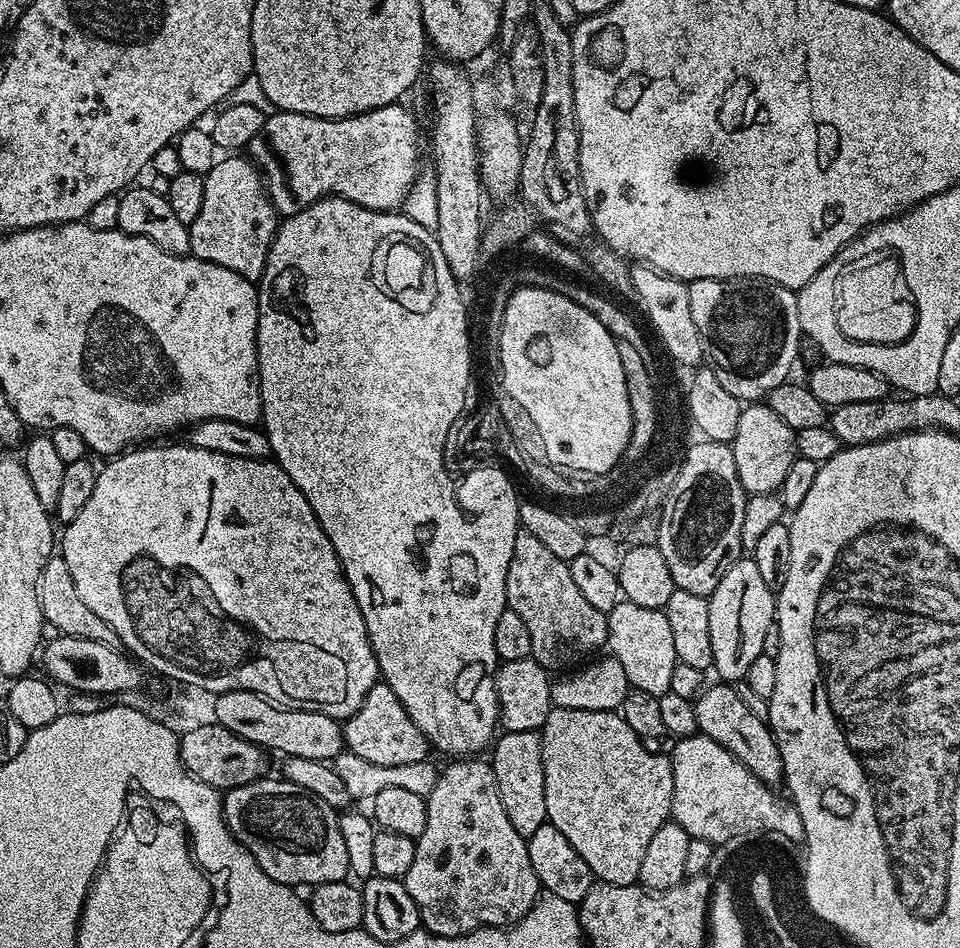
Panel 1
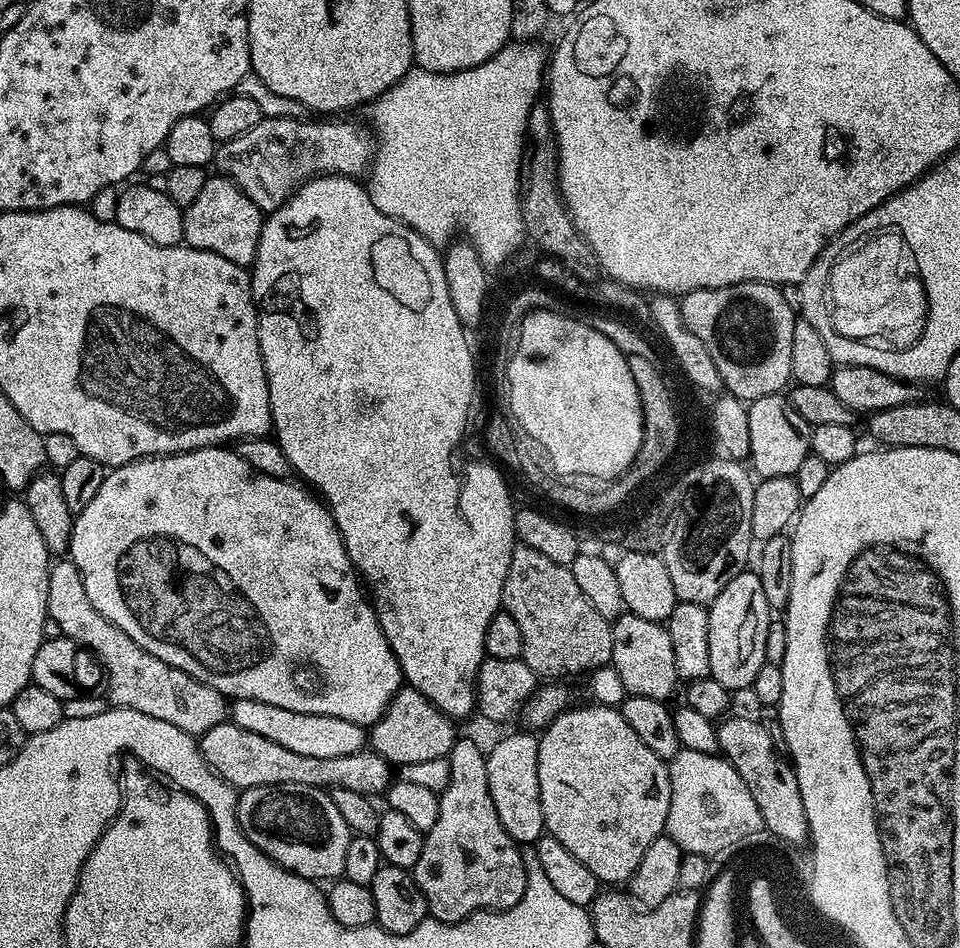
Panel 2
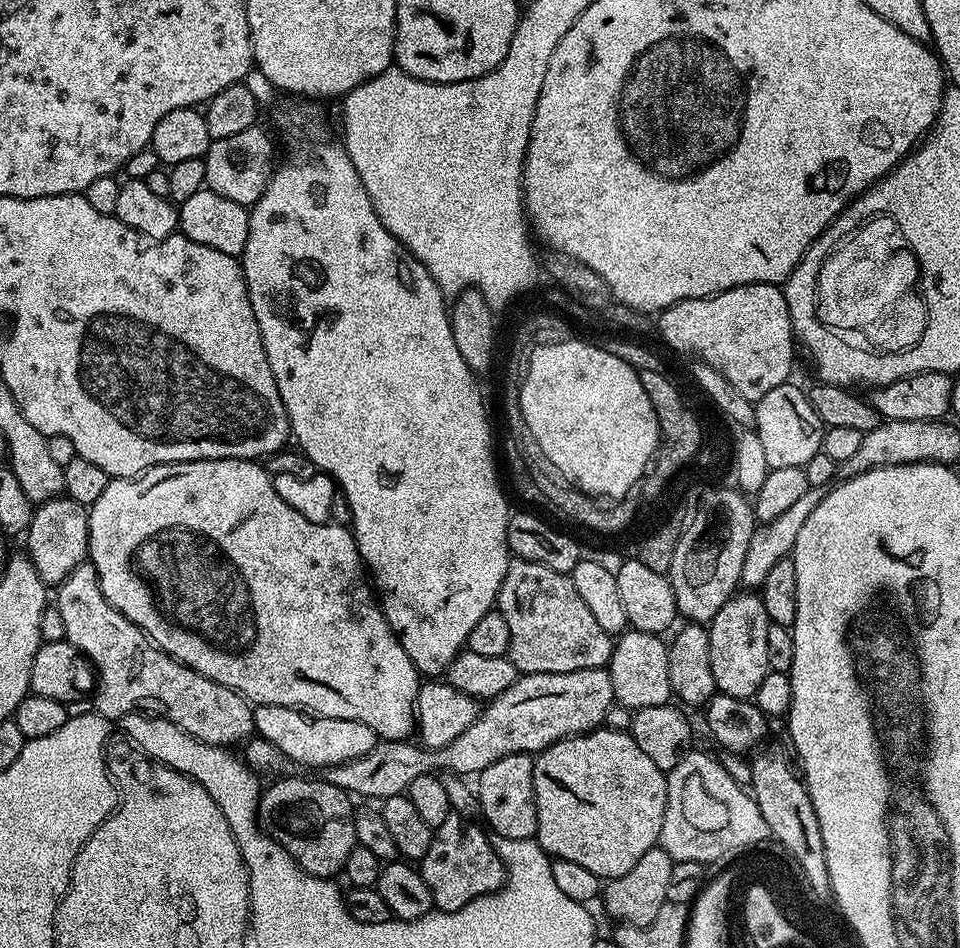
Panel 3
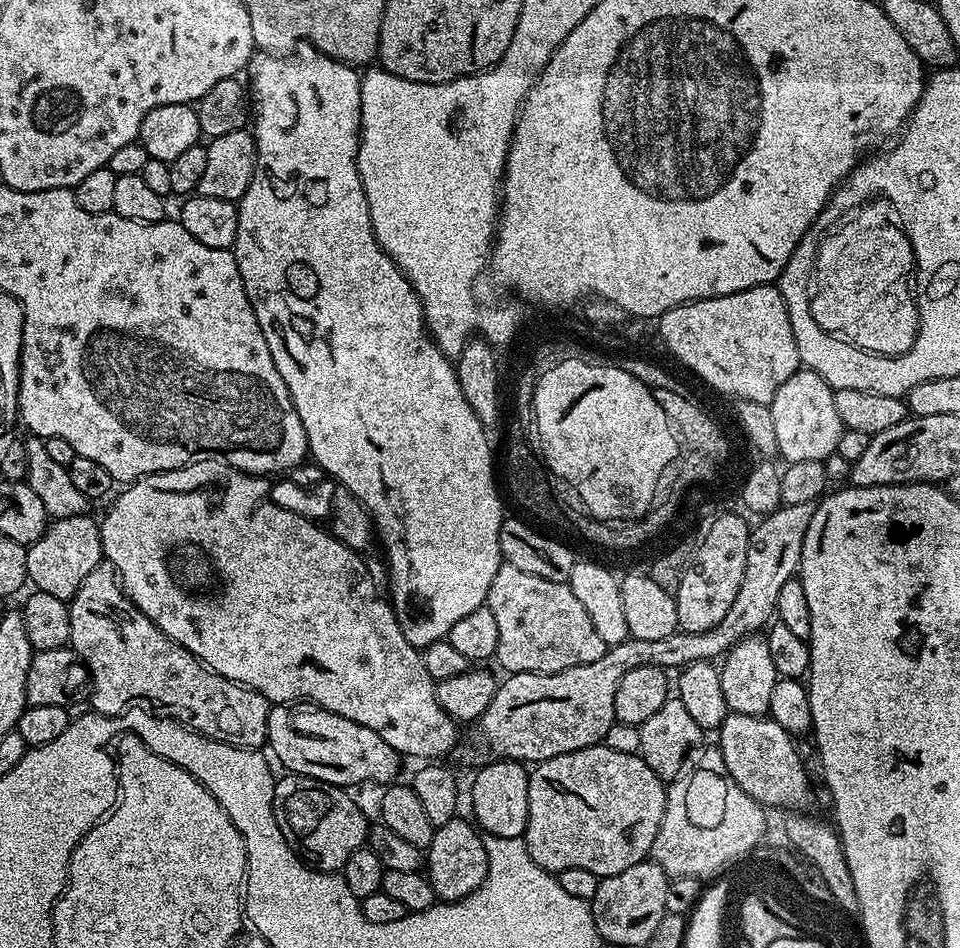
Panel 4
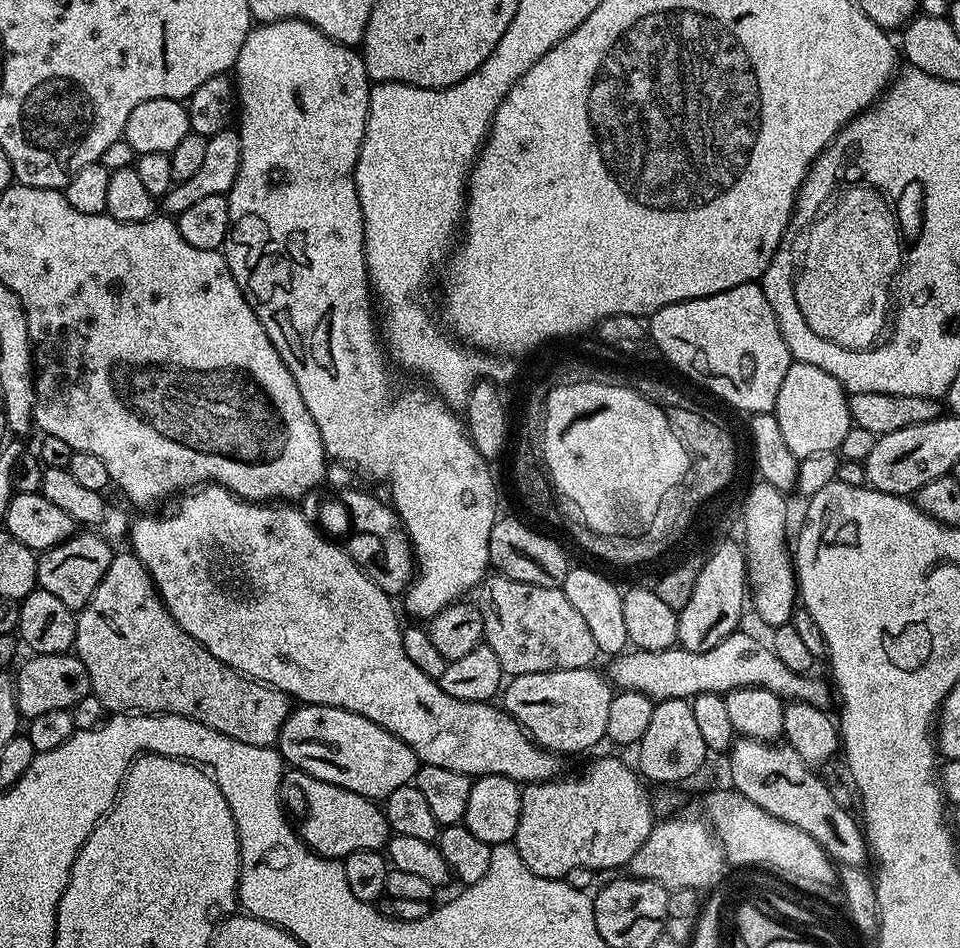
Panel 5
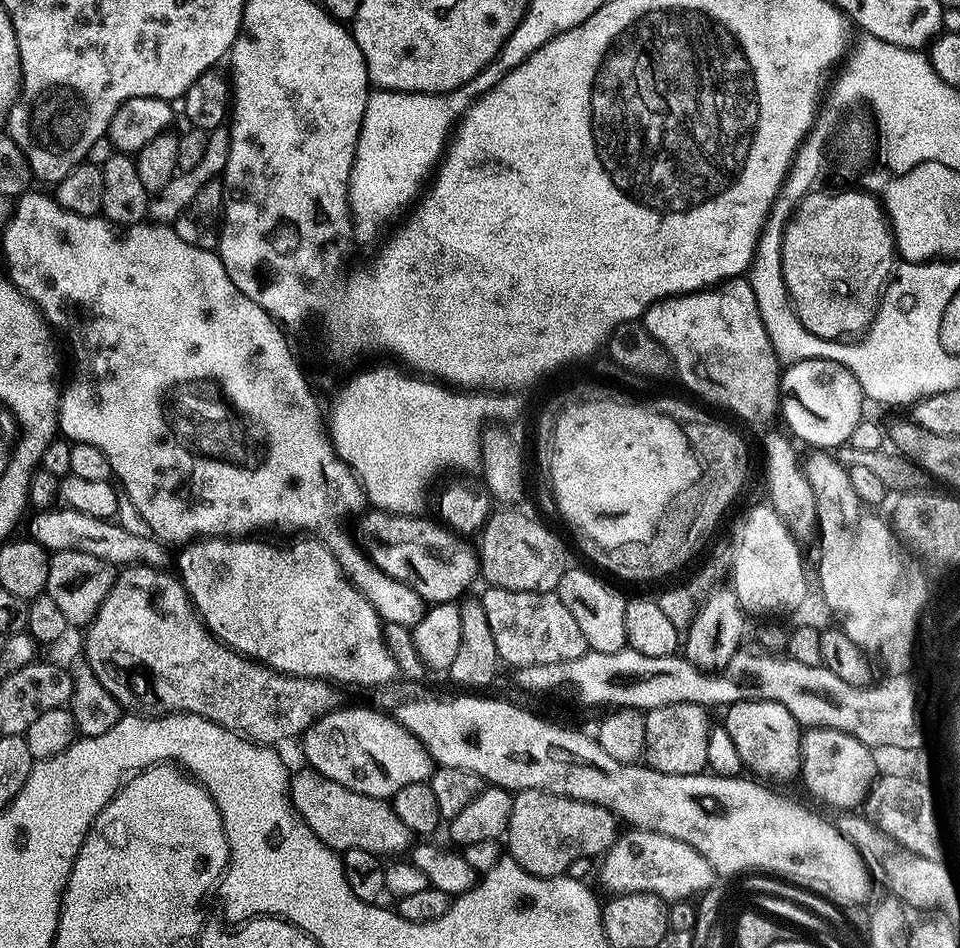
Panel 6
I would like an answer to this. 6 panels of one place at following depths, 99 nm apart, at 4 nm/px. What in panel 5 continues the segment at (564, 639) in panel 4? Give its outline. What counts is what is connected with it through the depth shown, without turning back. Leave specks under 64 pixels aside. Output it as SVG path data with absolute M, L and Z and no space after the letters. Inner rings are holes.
M488 574L479 585L479 592L484 643L498 654L505 677L590 668L597 663L594 637L582 614L566 598L563 587L530 586L499 574Z

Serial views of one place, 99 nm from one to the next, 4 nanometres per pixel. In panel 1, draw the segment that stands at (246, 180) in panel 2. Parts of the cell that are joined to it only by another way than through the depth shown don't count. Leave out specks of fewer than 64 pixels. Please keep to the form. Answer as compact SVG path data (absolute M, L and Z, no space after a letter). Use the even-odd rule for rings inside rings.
M400 102L387 104L369 112L359 112L357 116L349 116L342 120L327 120L321 116L307 116L306 114L298 114L297 112L273 111L265 119L262 130L258 134L254 134L254 138L248 143L246 152L252 163L259 168L260 175L264 181L264 188L268 192L270 202L276 208L277 213L284 218L293 216L309 208L315 200L322 200L326 196L341 196L344 200L349 200L358 206L369 208L375 212L390 212L399 209L404 203L404 196L407 194L408 188L418 175L416 159L420 156L419 150L416 149L416 120L412 117L411 110L403 108L402 105L403 103Z

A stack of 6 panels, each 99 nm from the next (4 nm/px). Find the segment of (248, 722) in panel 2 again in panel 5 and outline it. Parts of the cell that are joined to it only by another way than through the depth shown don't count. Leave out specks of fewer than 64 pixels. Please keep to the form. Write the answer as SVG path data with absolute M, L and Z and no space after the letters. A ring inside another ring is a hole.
M325 704L293 707L280 731L278 751L295 771L354 790L354 794L362 794L377 802L394 794L398 786L413 783L421 766L406 742L370 722L370 718Z

